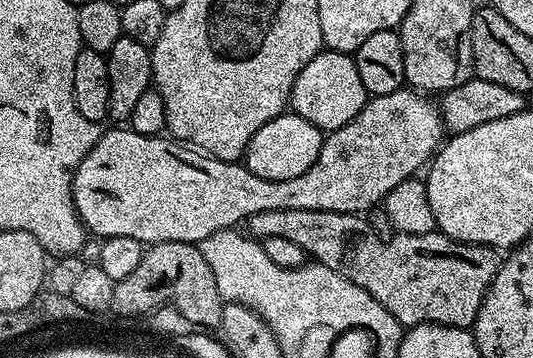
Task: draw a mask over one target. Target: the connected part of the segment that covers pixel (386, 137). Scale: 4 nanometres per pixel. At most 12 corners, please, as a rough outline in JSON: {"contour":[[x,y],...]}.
{"contour":[[368,98],[289,181],[104,130],[71,197],[90,234],[202,243],[269,209],[367,213],[443,117]]}

